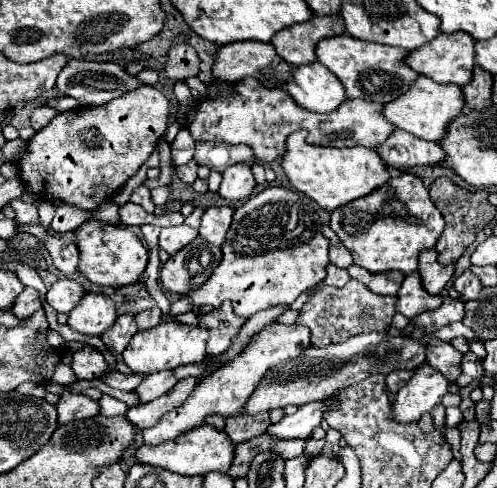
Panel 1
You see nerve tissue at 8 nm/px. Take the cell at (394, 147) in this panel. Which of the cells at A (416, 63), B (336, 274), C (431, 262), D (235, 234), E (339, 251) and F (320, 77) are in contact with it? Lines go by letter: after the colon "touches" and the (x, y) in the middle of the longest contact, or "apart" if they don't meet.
A: apart
B: apart
C: apart
D: apart
E: apart
F: apart

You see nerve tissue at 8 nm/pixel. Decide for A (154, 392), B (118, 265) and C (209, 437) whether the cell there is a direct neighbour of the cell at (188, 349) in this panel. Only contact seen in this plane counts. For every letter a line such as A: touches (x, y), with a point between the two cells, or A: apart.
A: touches (159, 371)
B: apart
C: apart

